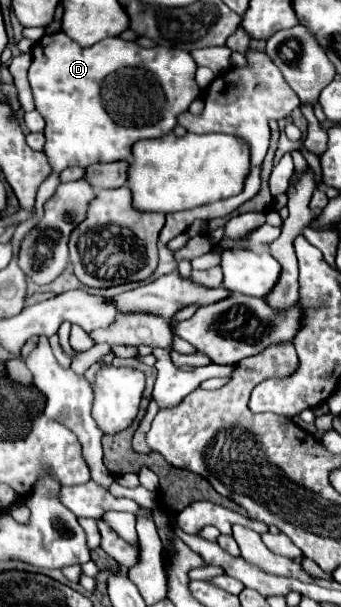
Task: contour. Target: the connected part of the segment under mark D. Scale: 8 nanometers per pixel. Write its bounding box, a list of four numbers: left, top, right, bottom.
[29,32,201,172]

